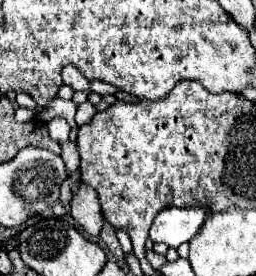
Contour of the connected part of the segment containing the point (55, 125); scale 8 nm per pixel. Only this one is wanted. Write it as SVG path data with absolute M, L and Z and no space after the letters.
M55 117L55 119L51 119L51 121L47 123L47 127L49 127L49 135L51 135L51 139L55 139L57 143L65 143L65 141L69 139L69 131L71 131L71 127L67 125L67 121L65 121L63 117Z

